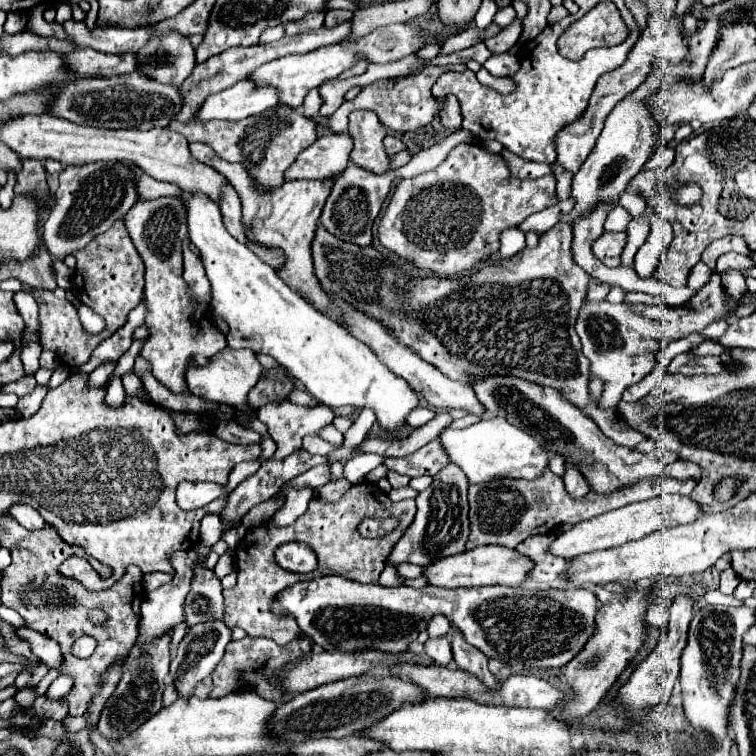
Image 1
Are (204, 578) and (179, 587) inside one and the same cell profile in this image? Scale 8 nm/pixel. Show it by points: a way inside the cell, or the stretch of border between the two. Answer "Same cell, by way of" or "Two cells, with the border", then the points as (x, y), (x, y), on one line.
Two cells, with the border (185, 619), (184, 604), (191, 590), (191, 583), (195, 574), (195, 569), (200, 565)

